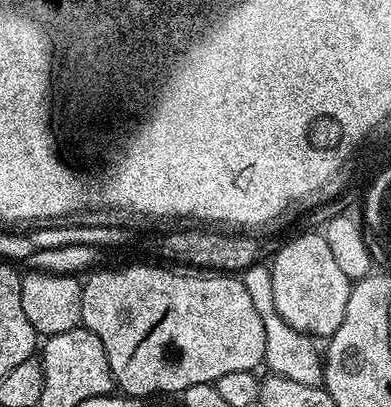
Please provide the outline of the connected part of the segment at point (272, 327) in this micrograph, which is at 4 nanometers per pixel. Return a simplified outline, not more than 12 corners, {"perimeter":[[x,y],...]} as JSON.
{"perimeter":[[270,269],[242,273],[263,319],[264,365],[303,386],[324,385],[314,339],[277,312]]}

